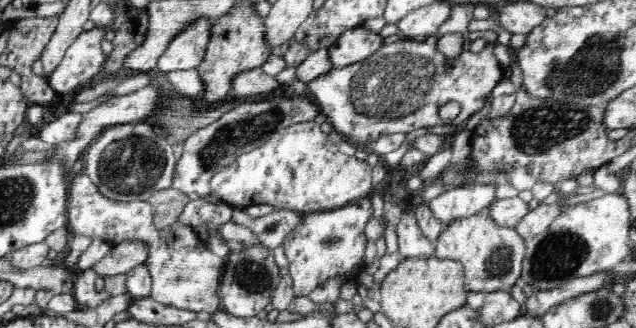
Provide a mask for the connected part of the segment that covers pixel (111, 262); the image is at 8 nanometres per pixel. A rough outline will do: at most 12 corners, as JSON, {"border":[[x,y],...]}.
{"border":[[125,240],[93,266],[94,275],[115,276],[144,264],[148,246]]}

